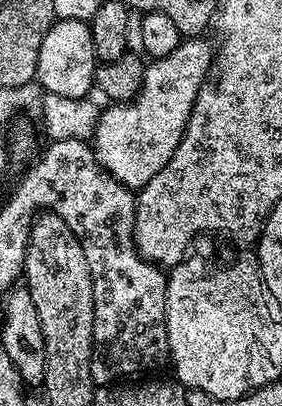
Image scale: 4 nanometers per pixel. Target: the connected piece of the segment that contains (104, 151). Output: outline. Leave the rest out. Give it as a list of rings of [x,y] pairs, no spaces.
[[[201,36],[186,37],[175,48],[175,52],[162,58],[152,59],[146,65],[145,75],[141,77],[139,92],[129,102],[114,102],[100,111],[98,126],[94,130],[91,139],[93,155],[97,162],[116,182],[122,182],[130,190],[140,191],[147,185],[157,173],[153,170],[153,126],[157,126],[157,120],[173,120],[173,114],[185,114],[191,116],[193,102],[197,99],[197,93],[201,91],[211,71],[215,66],[215,50],[212,45],[205,43]]]

